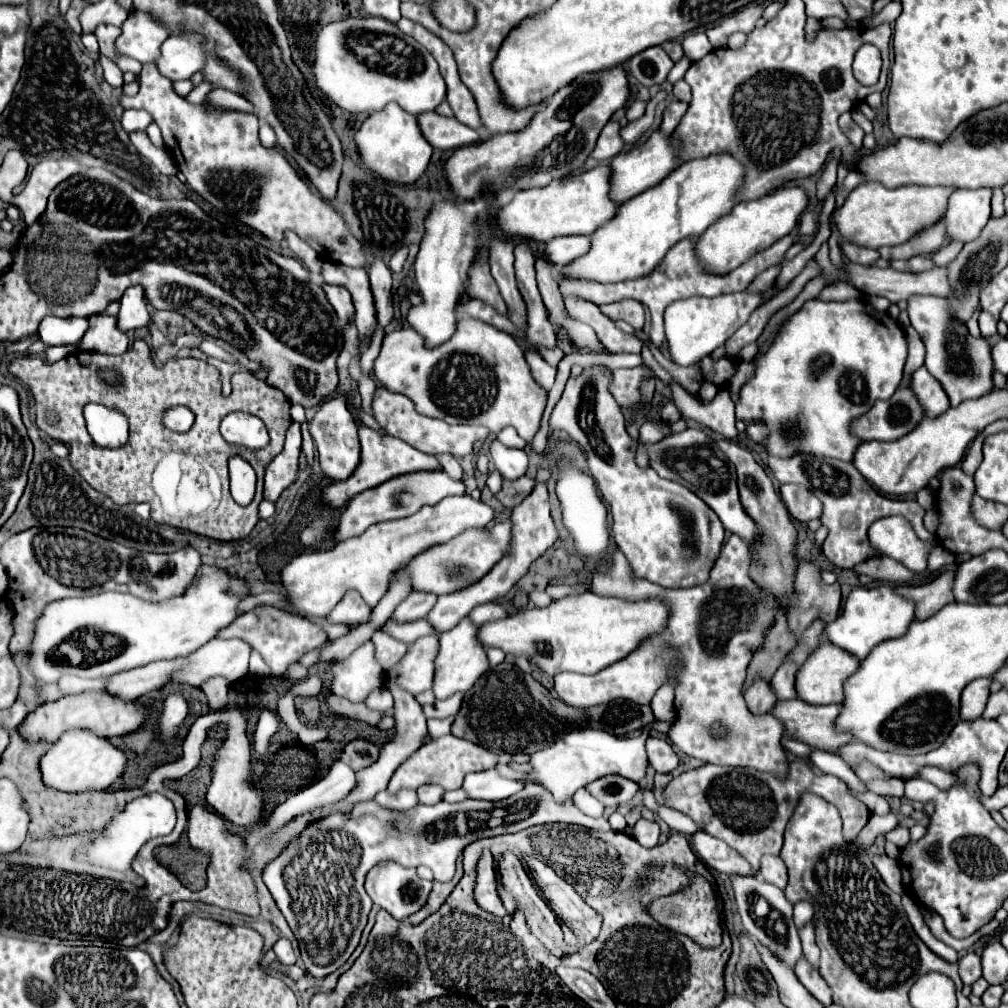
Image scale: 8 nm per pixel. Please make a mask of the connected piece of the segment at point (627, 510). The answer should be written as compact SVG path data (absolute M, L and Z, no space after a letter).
M593 366L593 368L585 368L585 372L577 380L573 378L567 380L563 396L551 414L547 439L550 438L553 430L561 428L585 450L589 472L595 478L597 488L603 500L607 502L611 518L613 518L611 534L617 546L623 550L635 578L645 578L663 588L699 586L709 580L709 572L721 552L721 546L725 540L723 524L717 518L717 514L691 490L683 488L677 482L659 478L653 468L643 470L635 464L635 444L625 430L625 418L619 404L607 390L607 384L609 384L607 376L609 376L609 368Z

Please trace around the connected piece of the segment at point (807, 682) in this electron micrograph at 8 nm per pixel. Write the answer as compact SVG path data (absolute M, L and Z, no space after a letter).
M821 644L797 672L797 696L807 704L843 702L843 682L853 676L853 672L857 672L859 664L861 660L857 656L851 656L849 652L843 652L843 648L835 644Z

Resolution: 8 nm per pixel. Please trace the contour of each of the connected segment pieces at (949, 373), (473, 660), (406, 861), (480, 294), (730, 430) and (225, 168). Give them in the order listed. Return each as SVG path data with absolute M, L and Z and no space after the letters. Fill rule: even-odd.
M913 296L909 298L909 318L911 326L917 330L925 344L925 368L935 376L951 406L961 404L963 400L979 398L991 392L993 386L993 360L991 360L991 348L983 336L975 338L969 334L967 326L961 320L955 320L951 316L951 304L947 304L945 298L937 296Z
M463 618L455 628L443 632L439 638L441 638L441 648L439 648L439 656L435 660L433 692L439 700L447 700L455 692L471 688L475 684L475 680L489 668L489 660L487 660L483 646L479 646L477 626L469 618Z
M529 782L525 784L525 788L521 792L517 792L515 796L507 798L507 800L499 800L499 802L485 802L485 800L465 800L465 802L457 802L457 804L449 804L449 802L439 802L433 806L425 806L425 804L417 804L413 810L389 810L379 806L375 800L367 800L367 802L359 802L351 808L351 812L347 814L345 822L337 822L337 814L331 818L321 818L313 824L309 824L301 836L297 836L295 840L291 840L287 844L287 848L275 858L271 860L265 868L263 868L263 882L269 888L275 904L279 906L279 910L283 912L289 928L293 930L295 938L299 938L299 942L303 946L319 946L319 940L323 938L325 944L325 968L331 968L331 972L335 972L339 966L343 966L351 952L355 950L355 946L359 944L361 932L367 924L367 914L371 908L369 896L363 888L365 882L365 874L379 862L383 860L393 860L399 862L401 866L407 868L417 868L417 866L429 866L436 880L439 882L449 882L455 874L455 860L457 856L463 852L463 848L479 838L489 838L489 836L499 836L499 834L513 834L513 832L521 832L529 826L535 824L547 824L547 822L563 822L563 824L579 824L585 826L589 830L601 830L607 832L609 830L609 822L605 818L589 818L585 816L575 804L573 800L565 800L565 802L555 802L555 798L551 796L551 792L547 792L547 788L543 788L541 784ZM345 830L347 836L337 836L337 832ZM315 926L325 926L323 934L317 932Z
M485 252L481 256L477 256L477 260L473 262L473 266L469 270L467 294L469 294L469 298L477 298L477 300L489 304L501 316L507 316L507 304L503 302L503 298L499 294L499 288L497 288L493 276L489 272L489 262L487 262Z
M675 384L671 390L675 396L675 404L683 416L697 420L699 424L711 428L713 432L717 432L729 440L735 440L739 436L739 432L735 428L735 420L737 420L735 404L727 390L719 390L715 400L711 400L709 404L699 402L697 398L689 396L687 390L681 388L679 384Z
M145 64L139 72L139 94L129 98L121 98L123 108L139 108L147 110L151 116L155 116L155 122L161 128L163 144L177 160L179 170L185 174L187 184L201 194L207 202L211 202L217 210L241 220L249 228L257 230L265 238L273 242L281 242L285 238L285 232L295 232L301 240L309 242L323 260L339 262L351 268L361 268L367 264L367 256L363 252L363 246L351 230L345 224L345 216L337 212L327 200L323 200L319 194L315 194L305 178L289 164L289 160L281 154L277 148L263 148L259 142L259 120L255 114L237 112L237 110L219 110L209 104L191 104L185 98L181 98L173 90L173 82L167 80L155 64Z

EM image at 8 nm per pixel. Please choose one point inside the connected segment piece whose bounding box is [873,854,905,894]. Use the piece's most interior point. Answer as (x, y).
(887, 867)

